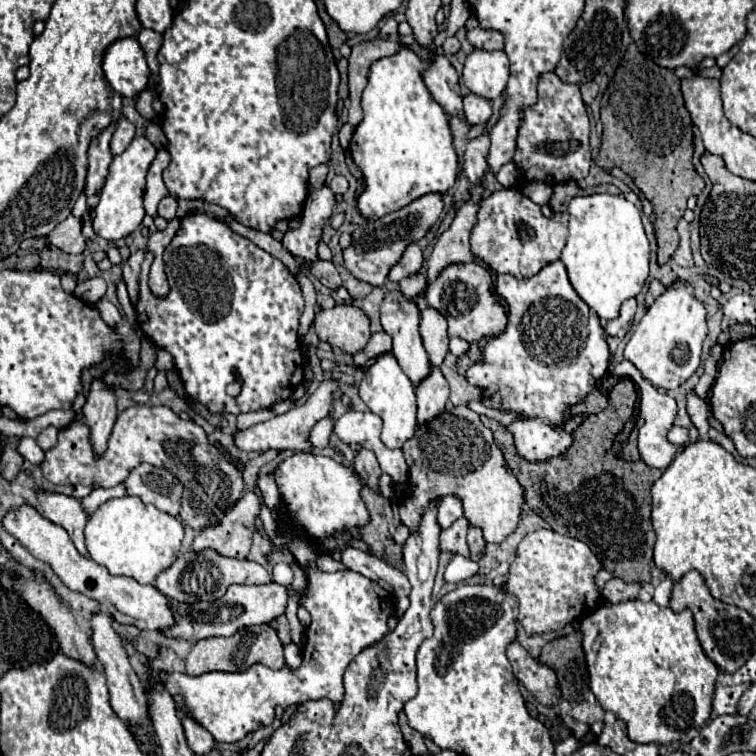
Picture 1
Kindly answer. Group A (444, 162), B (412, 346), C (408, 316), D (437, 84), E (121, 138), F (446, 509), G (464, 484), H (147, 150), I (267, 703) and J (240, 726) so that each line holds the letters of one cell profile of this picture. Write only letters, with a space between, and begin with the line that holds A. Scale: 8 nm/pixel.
A
B C
D
E
F
G
H
I J

